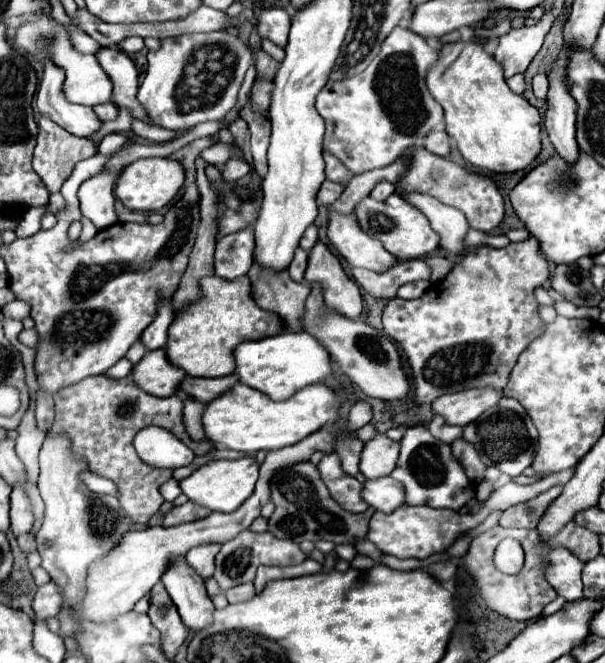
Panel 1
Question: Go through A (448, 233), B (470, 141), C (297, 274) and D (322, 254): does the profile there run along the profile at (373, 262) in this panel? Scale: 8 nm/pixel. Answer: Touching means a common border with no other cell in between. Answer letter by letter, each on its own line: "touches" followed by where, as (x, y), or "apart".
A: apart
B: apart
C: apart
D: touches (337, 254)

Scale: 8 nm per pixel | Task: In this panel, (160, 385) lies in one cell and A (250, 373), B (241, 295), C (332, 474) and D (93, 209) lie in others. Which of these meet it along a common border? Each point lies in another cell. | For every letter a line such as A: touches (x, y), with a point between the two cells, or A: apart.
A: apart
B: touches (174, 363)
C: apart
D: apart

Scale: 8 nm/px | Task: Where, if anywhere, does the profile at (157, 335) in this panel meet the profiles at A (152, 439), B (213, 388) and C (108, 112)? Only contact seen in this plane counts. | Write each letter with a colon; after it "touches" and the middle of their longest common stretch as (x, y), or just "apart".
A: apart
B: apart
C: apart

